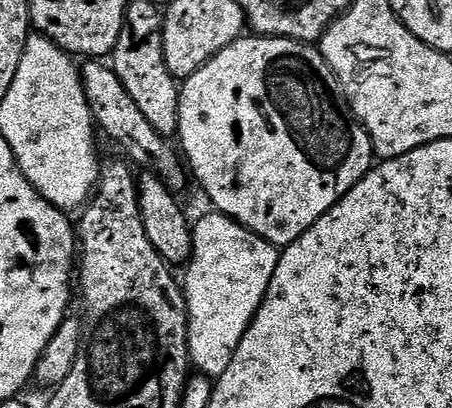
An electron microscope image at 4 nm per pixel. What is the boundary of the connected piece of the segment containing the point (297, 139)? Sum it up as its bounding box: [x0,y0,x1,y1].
[177,36,376,248]

